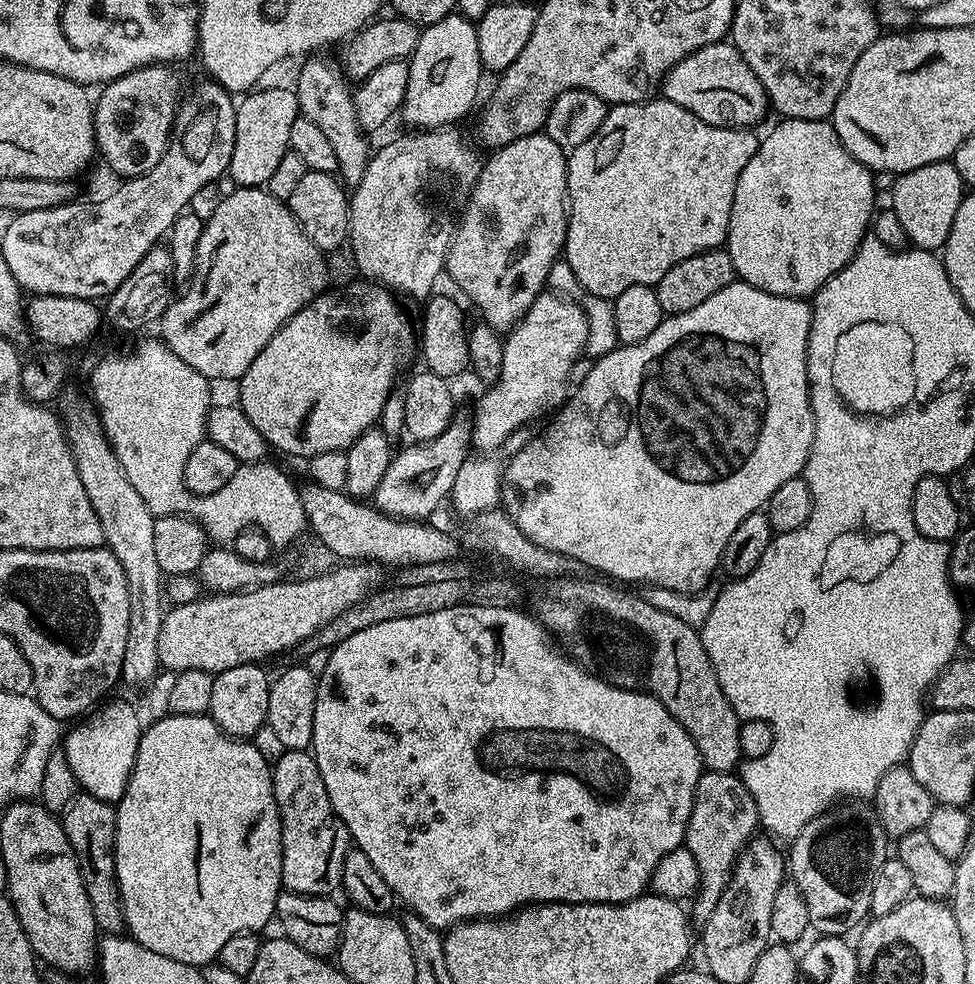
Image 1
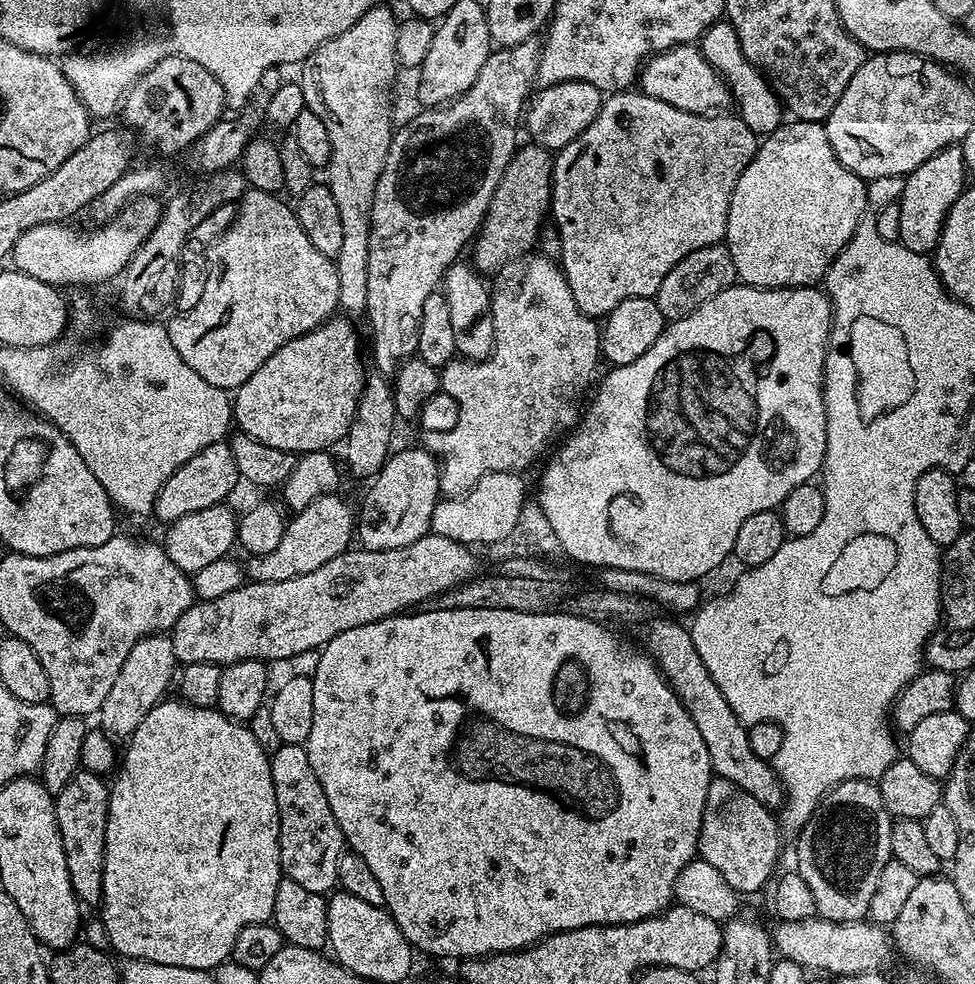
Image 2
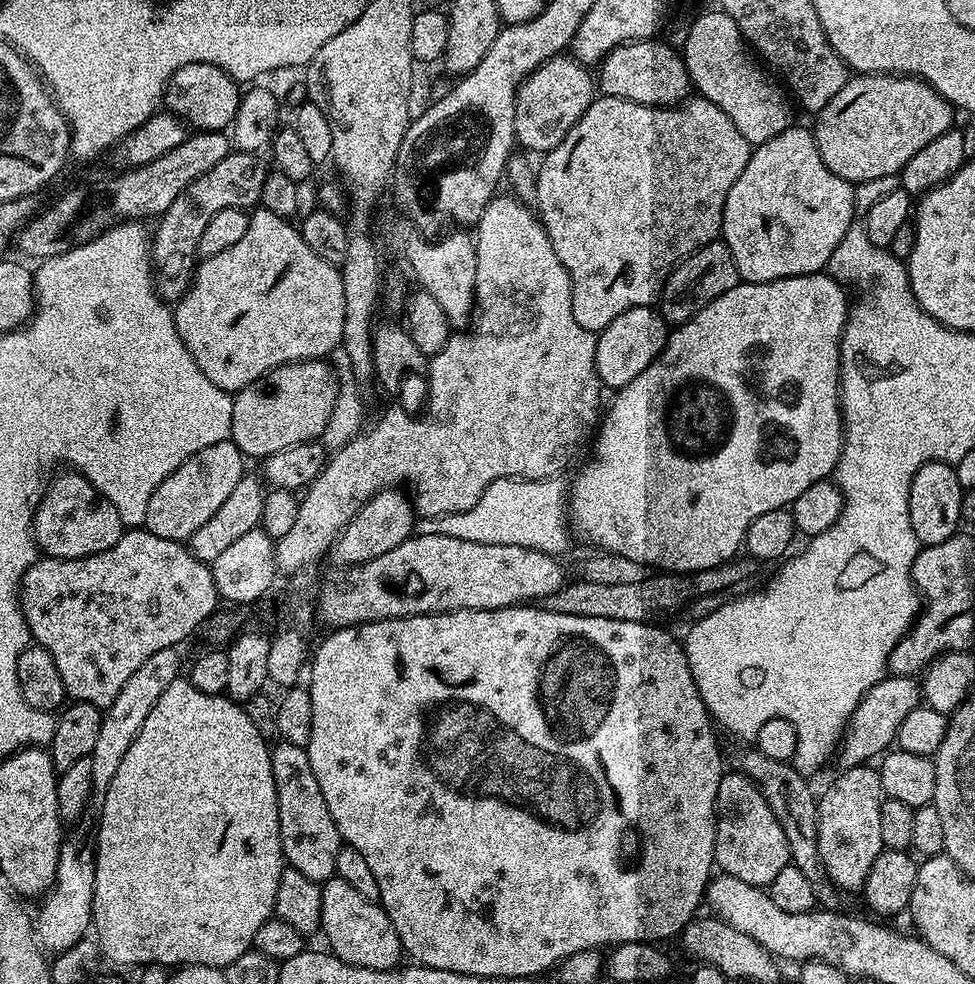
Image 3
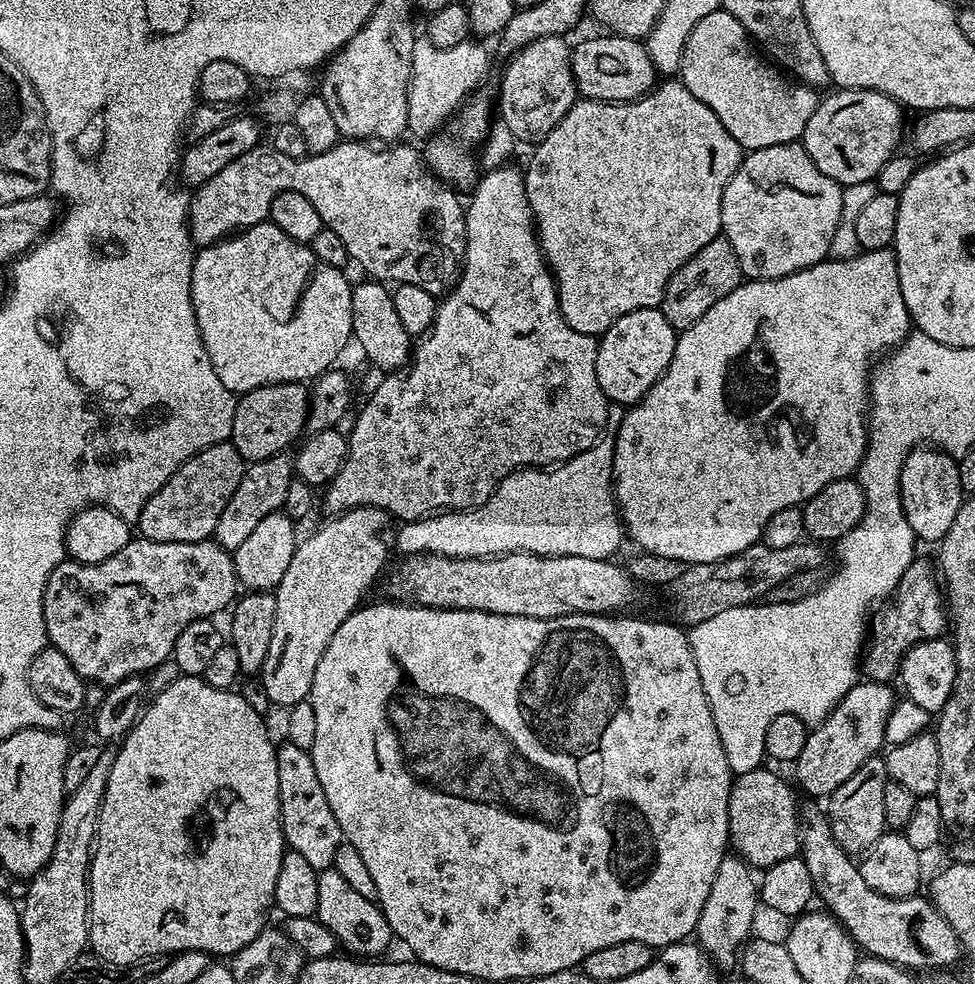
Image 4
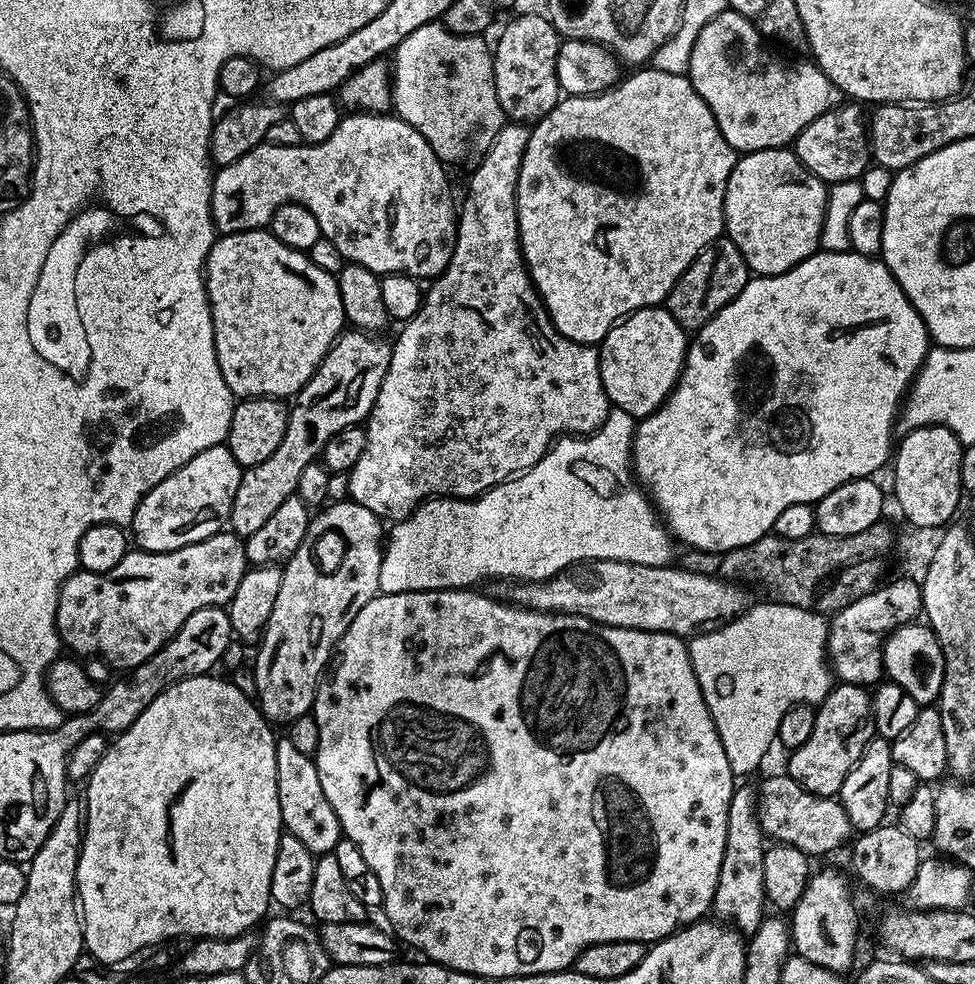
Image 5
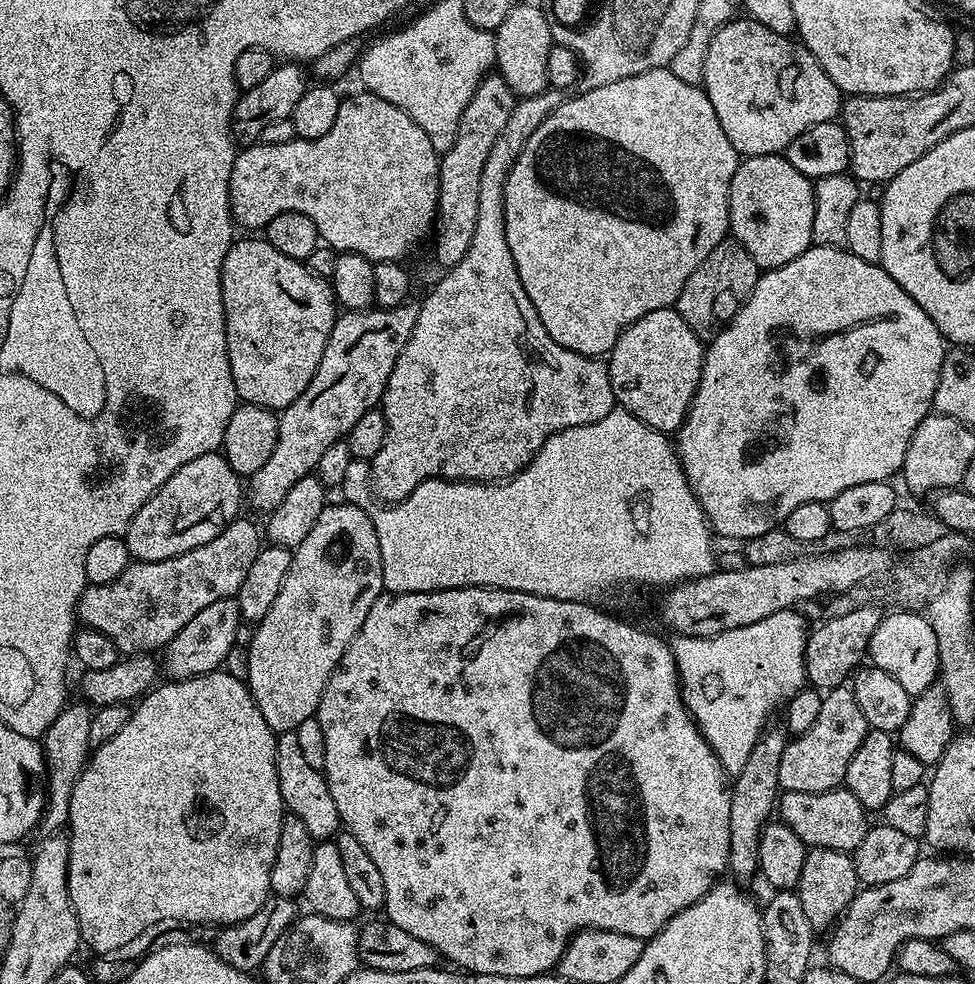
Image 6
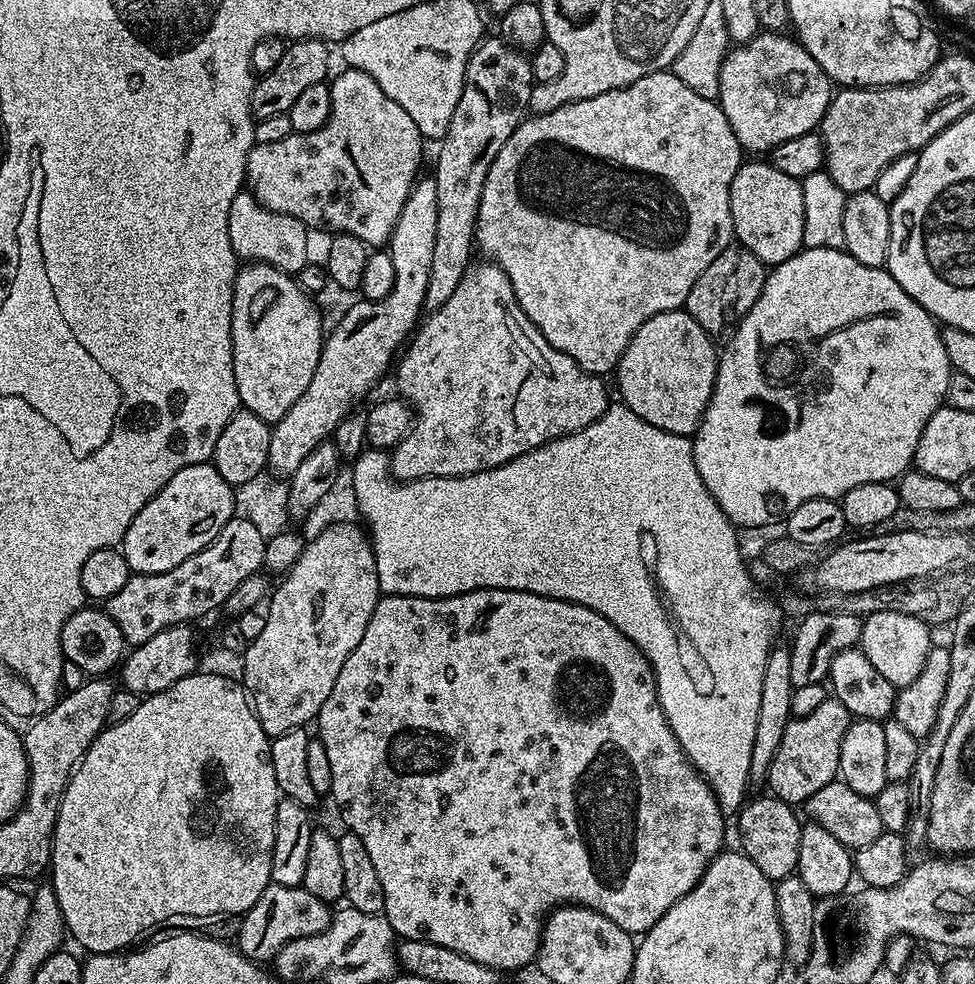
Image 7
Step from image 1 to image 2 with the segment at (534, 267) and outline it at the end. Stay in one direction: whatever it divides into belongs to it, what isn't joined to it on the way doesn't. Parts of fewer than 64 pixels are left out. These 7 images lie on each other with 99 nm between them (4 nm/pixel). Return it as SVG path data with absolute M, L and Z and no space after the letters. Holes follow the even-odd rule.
M531 142L525 144L525 148L524 145L517 147L512 160L506 166L494 190L494 198L490 198L490 206L484 216L484 222L480 225L480 231L475 237L474 267L480 274L500 272L516 259L519 261L527 257L535 249L532 247L540 236L544 216L546 220L549 215L552 203L553 153L549 149L541 148L539 144Z

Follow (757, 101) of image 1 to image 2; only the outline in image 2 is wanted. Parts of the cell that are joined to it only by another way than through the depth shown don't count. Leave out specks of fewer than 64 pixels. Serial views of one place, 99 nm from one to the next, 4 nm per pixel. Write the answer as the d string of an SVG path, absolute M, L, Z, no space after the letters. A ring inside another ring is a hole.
M695 43L679 44L648 57L640 69L638 88L650 98L658 98L658 102L666 102L687 112L712 114L717 110L727 109L724 107L733 103L728 83L714 70L714 66L710 66L710 62L706 62Z

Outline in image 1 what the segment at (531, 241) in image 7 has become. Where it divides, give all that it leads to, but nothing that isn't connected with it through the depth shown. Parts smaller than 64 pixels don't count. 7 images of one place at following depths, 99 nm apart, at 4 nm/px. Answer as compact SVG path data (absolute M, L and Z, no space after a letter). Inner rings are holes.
M649 98L643 104L613 104L608 109L602 126L582 146L571 149L568 158L568 229L564 239L563 259L568 261L570 270L574 270L577 285L590 296L601 296L611 301L622 290L630 290L632 284L651 284L653 286L678 262L686 258L694 258L694 254L709 252L711 248L721 247L728 239L730 226L730 210L734 206L734 186L738 186L738 174L746 170L746 162L754 158L758 136L755 131L744 126L735 128L719 128L713 124L702 122L690 110L682 110L682 106L674 106L674 102L663 98Z

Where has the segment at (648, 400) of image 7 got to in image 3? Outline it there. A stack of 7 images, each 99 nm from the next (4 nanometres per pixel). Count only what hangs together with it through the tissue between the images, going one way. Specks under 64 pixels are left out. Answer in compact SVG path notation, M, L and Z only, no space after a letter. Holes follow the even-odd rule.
M655 307L631 308L618 314L618 318L614 318L614 322L610 322L610 326L602 329L596 338L596 376L600 379L601 385L605 389L612 388L611 390L626 387L631 380L638 378L638 374L642 374L642 370L646 370L646 366L650 366L650 362L660 357L660 351L664 348L669 335L669 325L665 324Z

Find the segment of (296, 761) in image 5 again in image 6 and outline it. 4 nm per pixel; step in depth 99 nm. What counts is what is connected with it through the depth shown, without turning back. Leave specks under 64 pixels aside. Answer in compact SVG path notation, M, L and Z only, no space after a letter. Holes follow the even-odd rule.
M282 732L277 735L276 773L285 809L294 818L300 819L306 830L310 830L313 841L331 841L342 828L338 806L334 806L334 794L330 794L330 786L324 779L323 771L307 764L296 732Z

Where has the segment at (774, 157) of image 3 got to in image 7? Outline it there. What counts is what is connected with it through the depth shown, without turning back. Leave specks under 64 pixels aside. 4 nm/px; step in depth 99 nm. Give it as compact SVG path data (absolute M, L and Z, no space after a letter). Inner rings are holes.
M771 162L741 163L730 186L730 214L735 239L766 266L786 262L801 251L804 243L802 186L799 180L790 178L790 174L782 174L782 170L775 168Z

